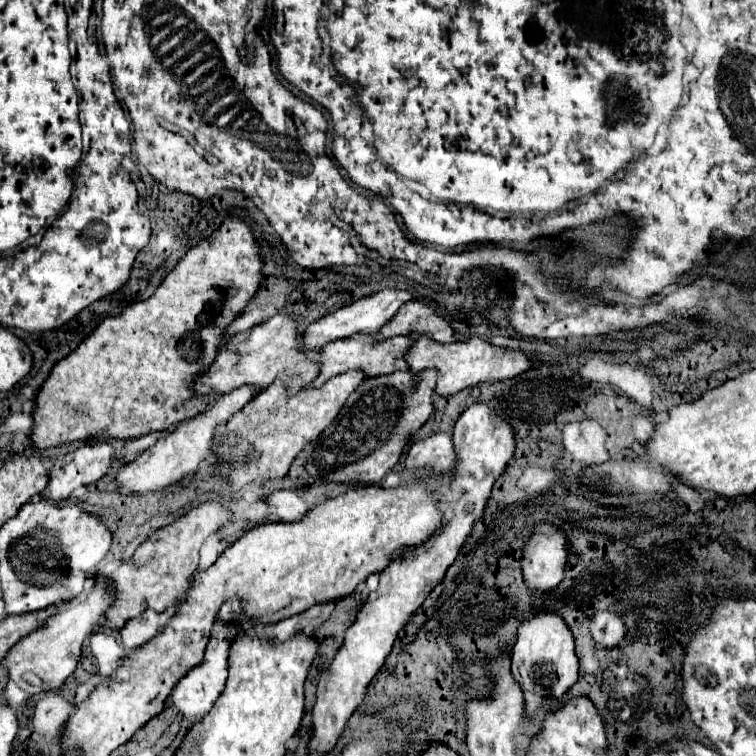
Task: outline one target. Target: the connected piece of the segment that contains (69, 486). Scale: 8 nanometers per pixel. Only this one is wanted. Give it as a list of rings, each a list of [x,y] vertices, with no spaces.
[[[106,442],[84,444],[74,452],[68,452],[62,460],[50,466],[50,480],[40,494],[44,500],[66,500],[74,488],[100,480],[114,462],[114,448]]]

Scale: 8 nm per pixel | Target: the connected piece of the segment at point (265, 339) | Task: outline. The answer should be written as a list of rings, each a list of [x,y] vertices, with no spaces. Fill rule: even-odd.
[[[276,314],[264,324],[258,324],[246,332],[232,336],[206,374],[194,382],[192,390],[202,396],[218,396],[228,394],[240,386],[256,386],[256,394],[270,386],[276,378],[284,378],[284,386],[292,386],[292,390],[300,390],[300,386],[308,386],[318,374],[318,362],[310,360],[310,356],[300,350],[300,334],[298,320],[292,316]]]

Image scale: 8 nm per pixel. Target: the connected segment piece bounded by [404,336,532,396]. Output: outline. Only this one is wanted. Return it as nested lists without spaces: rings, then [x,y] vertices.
[[[420,336],[414,342],[414,346],[408,348],[408,354],[404,354],[404,356],[406,356],[406,362],[410,366],[410,372],[414,374],[414,384],[418,382],[420,372],[424,372],[424,370],[436,370],[438,372],[436,388],[434,388],[434,392],[438,396],[452,396],[452,394],[456,394],[464,388],[472,388],[480,382],[514,378],[532,366],[524,352],[498,348],[498,346],[486,344],[480,338],[470,338],[466,342],[454,342],[454,344],[438,344],[438,342],[430,340],[428,336]]]

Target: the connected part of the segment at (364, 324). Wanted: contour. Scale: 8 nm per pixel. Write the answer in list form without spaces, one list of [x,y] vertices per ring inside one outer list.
[[[382,290],[382,292],[376,292],[372,296],[366,296],[366,298],[360,298],[356,300],[354,304],[348,304],[344,308],[338,308],[330,314],[326,314],[324,318],[316,320],[314,324],[310,324],[306,330],[304,330],[304,348],[310,352],[318,352],[326,342],[332,342],[332,340],[340,340],[340,338],[352,338],[356,334],[374,334],[378,332],[396,312],[398,308],[408,302],[408,300],[414,300],[414,296],[406,290]]]

